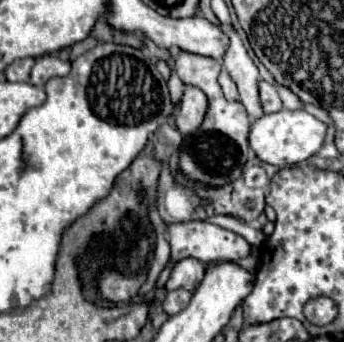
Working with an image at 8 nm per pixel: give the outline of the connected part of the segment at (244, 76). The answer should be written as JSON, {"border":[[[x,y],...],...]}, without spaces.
{"border":[[[227,30],[231,44],[227,54],[223,56],[223,66],[235,80],[239,94],[241,94],[241,104],[245,106],[247,114],[251,120],[257,120],[259,116],[265,116],[263,106],[259,104],[259,70],[255,62],[249,58],[241,38],[237,36],[235,30]]]}

